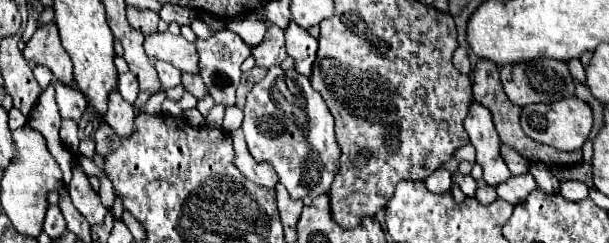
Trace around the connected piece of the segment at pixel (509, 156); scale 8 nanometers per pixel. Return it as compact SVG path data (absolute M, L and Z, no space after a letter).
M501 143L501 153L512 176L521 176L529 171L529 162L511 147Z

